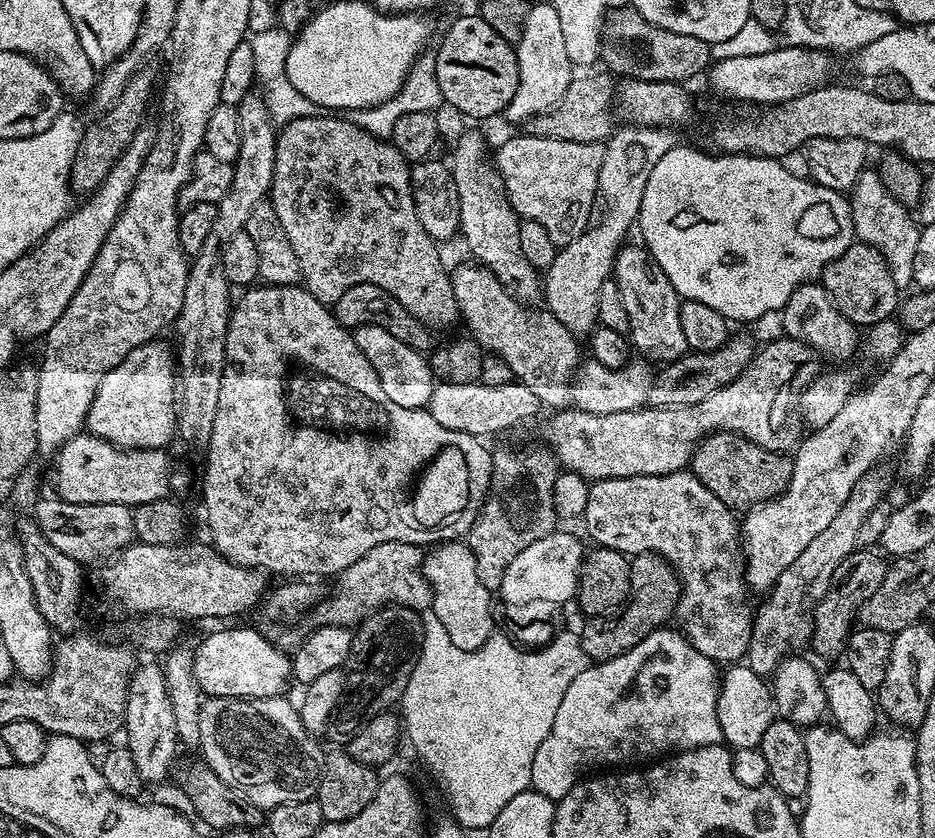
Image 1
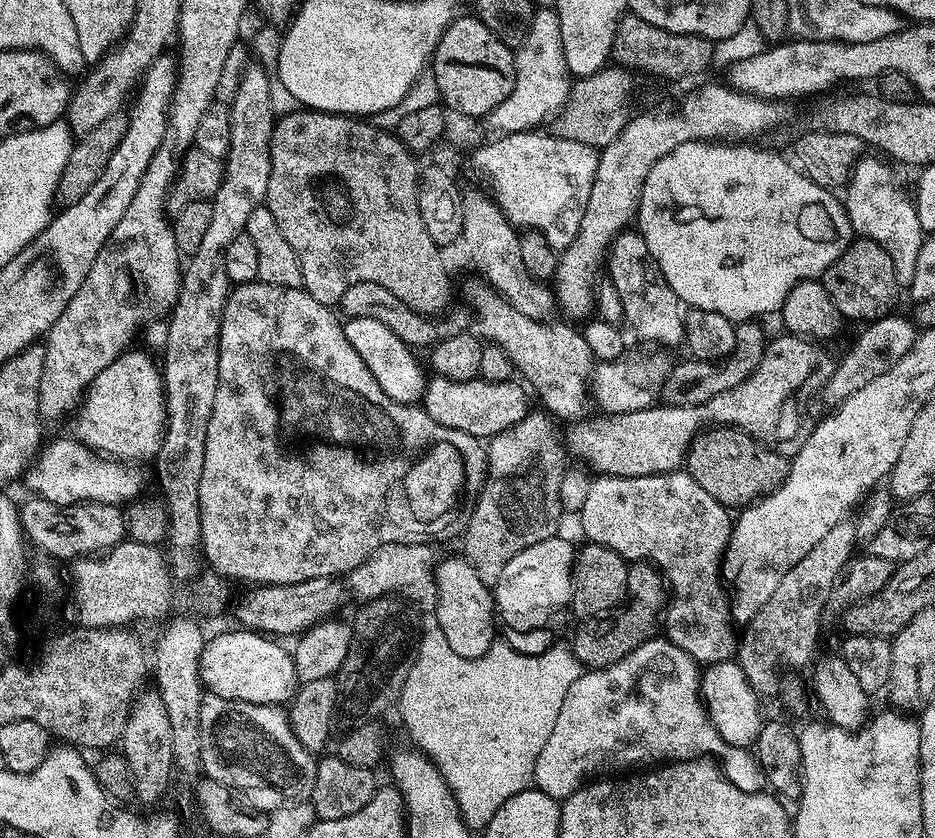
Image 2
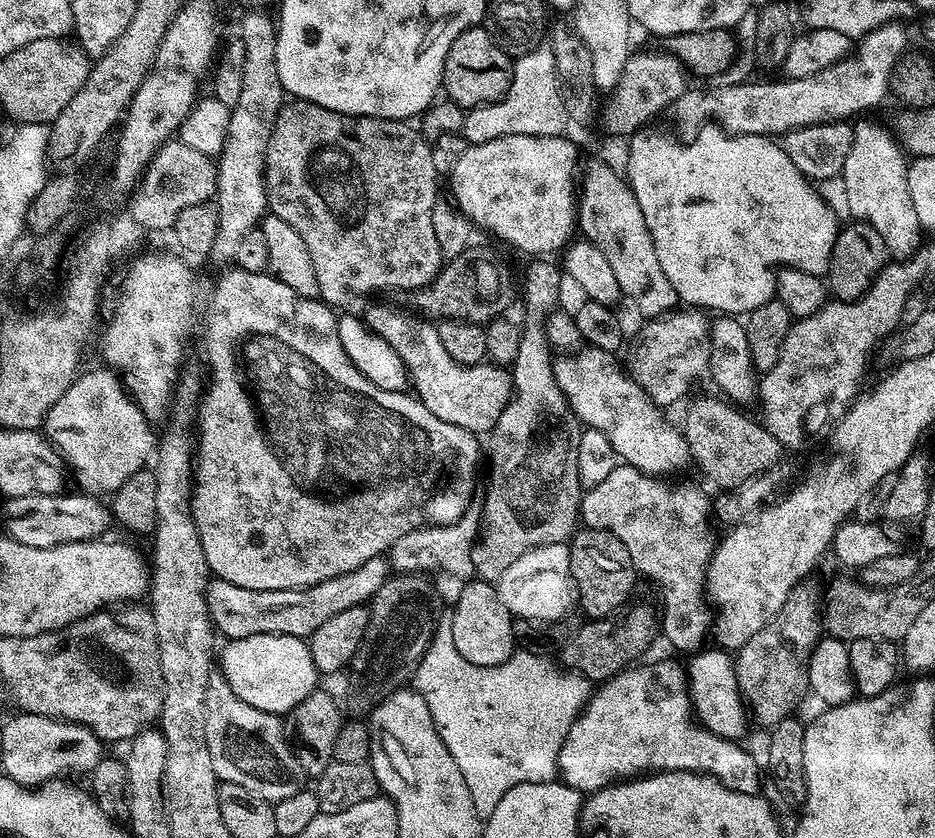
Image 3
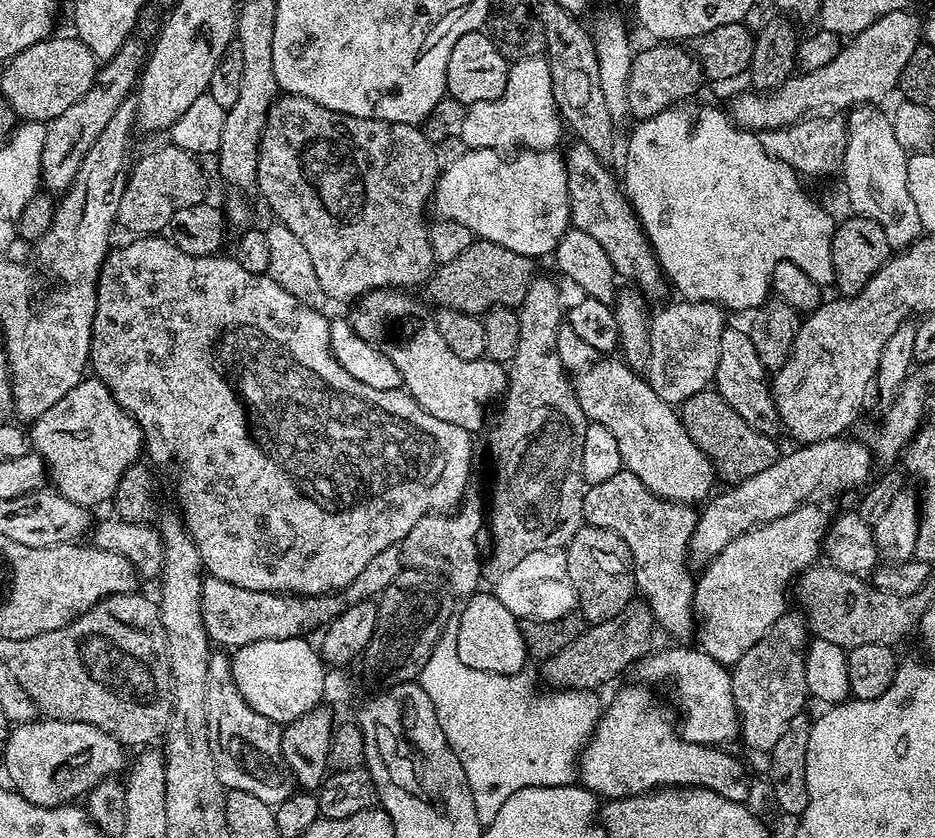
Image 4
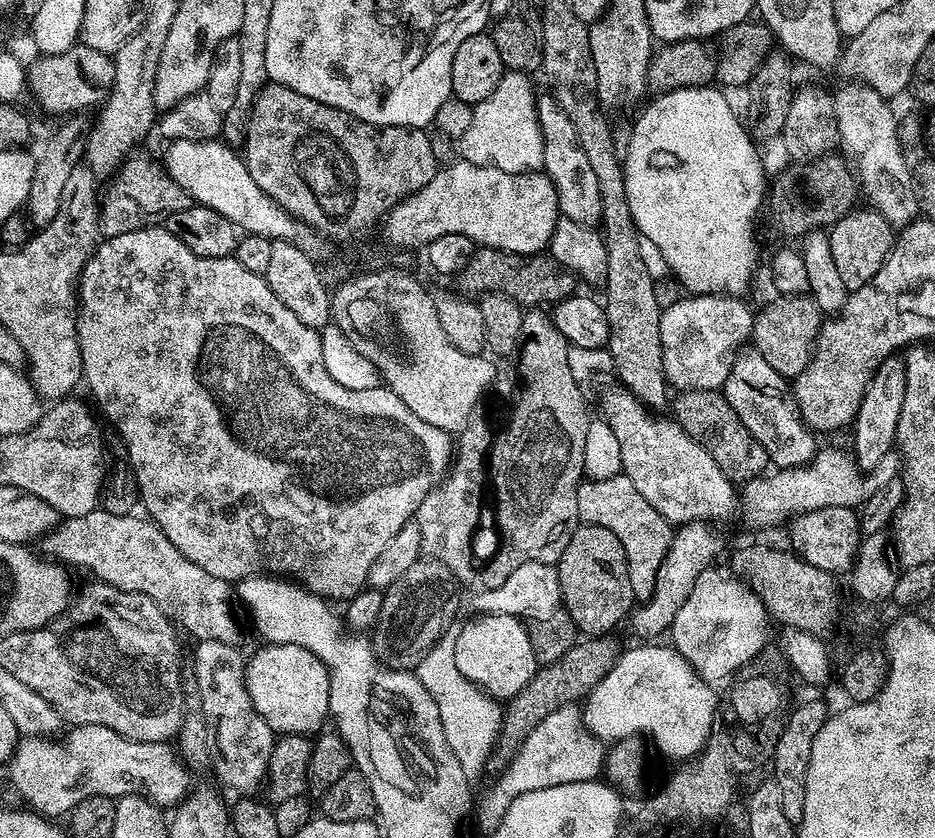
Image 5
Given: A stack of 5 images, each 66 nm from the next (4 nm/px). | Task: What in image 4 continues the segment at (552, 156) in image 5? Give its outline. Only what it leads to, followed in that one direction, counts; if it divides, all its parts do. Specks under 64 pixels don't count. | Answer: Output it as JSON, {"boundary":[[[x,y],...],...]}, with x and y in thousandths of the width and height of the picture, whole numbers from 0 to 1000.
{"boundary":[[[616,169],[613,177],[605,181],[607,198],[607,257],[611,271],[622,274],[648,298],[652,313],[657,317],[660,331],[664,335],[677,334],[679,342],[694,359],[706,358],[717,340],[702,311],[693,282],[684,271],[680,252],[676,249],[676,240],[665,228],[664,216],[649,200],[647,192],[631,179],[631,174]]]}

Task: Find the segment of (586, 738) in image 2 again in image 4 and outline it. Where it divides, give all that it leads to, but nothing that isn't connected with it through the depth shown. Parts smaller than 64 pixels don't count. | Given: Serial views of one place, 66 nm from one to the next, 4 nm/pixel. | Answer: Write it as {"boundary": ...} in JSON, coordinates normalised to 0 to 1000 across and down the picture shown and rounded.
{"boundary":[[[667,821],[641,851],[636,869],[618,902],[618,928],[621,937],[647,953],[663,953],[667,950],[684,949],[705,939],[748,939],[757,940],[774,952],[799,958],[802,952],[800,928],[796,924],[796,912],[786,907],[773,891],[759,888],[743,888],[729,881],[719,865],[719,859],[706,845],[701,845],[702,835],[689,821]]]}

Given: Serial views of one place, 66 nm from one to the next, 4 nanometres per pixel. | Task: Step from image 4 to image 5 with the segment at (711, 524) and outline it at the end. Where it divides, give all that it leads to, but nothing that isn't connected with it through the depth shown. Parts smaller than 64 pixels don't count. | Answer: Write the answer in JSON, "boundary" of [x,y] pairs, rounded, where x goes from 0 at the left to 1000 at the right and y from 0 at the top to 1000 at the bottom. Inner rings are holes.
{"boundary":[[[886,532],[878,533],[864,551],[848,556],[846,558],[835,558],[827,562],[828,566],[814,566],[804,573],[795,576],[794,592],[789,594],[789,609],[794,611],[795,623],[802,630],[821,630],[836,622],[840,623],[852,615],[861,611],[870,611],[873,607],[887,606],[888,604],[901,604],[902,606],[918,606],[941,584],[949,575],[959,572],[965,550],[959,538],[953,537],[939,549],[937,557],[929,562],[922,560],[916,543],[910,536],[894,535]],[[742,621],[722,634],[713,663],[702,686],[699,709],[675,732],[674,741],[683,763],[699,764],[709,753],[716,753],[747,687],[766,671],[765,666],[772,654],[772,642],[759,626],[758,622]]]}

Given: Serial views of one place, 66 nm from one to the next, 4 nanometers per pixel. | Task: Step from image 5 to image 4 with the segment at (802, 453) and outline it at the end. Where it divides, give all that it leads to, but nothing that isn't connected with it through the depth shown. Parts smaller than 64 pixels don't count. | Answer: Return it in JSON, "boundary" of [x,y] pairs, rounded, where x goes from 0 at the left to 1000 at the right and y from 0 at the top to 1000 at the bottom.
{"boundary":[[[775,390],[768,413],[768,437],[764,455],[765,467],[776,479],[787,493],[802,508],[813,516],[829,517],[832,488],[830,479],[824,471],[824,458],[817,455],[819,440],[811,427],[809,414],[795,390]]]}

